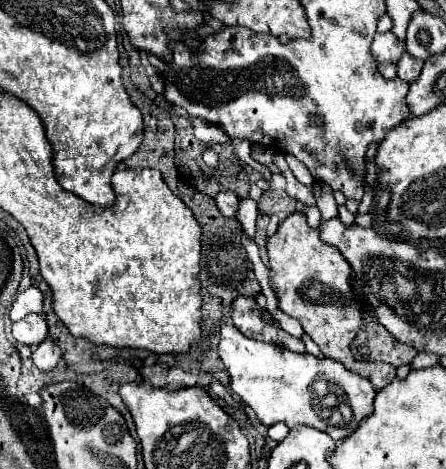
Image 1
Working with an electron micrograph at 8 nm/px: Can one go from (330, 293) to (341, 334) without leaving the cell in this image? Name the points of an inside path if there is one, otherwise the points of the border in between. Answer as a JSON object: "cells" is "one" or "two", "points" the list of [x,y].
{"cells":"one","points":[[338,314]]}

